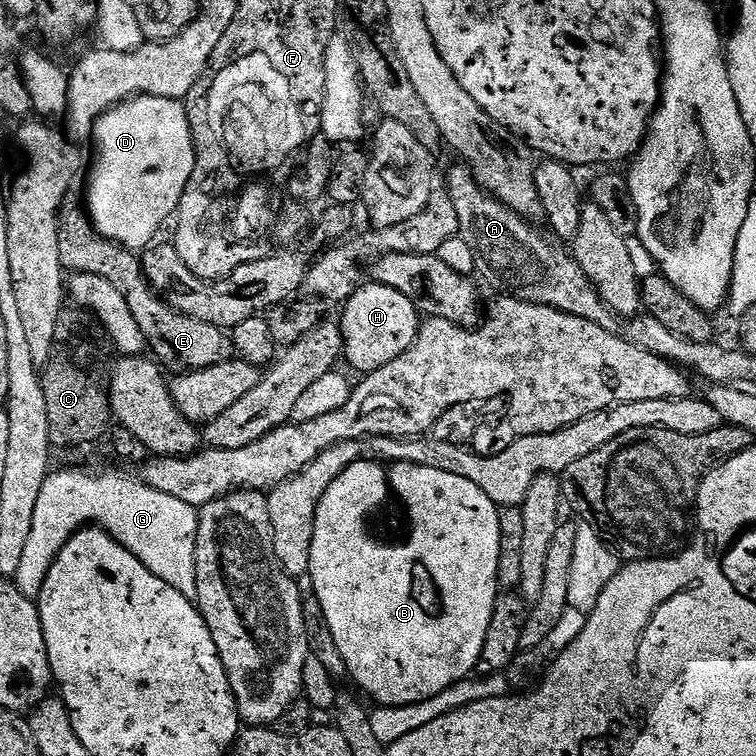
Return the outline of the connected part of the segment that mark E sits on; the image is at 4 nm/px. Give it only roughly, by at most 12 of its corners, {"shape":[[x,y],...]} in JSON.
{"shape":[[81,193],[60,207],[69,273],[124,292],[145,345],[169,373],[233,359],[223,328],[175,312],[141,257],[96,232]]}

